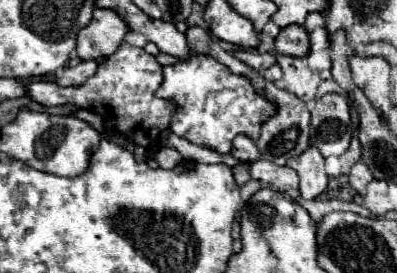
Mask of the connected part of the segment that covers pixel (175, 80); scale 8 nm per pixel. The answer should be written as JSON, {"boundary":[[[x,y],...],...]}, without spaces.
{"boundary":[[[195,55],[189,61],[165,65],[163,77],[163,85],[155,95],[171,99],[177,105],[177,111],[171,119],[171,131],[217,153],[229,153],[231,141],[239,133],[247,135],[251,141],[257,141],[261,125],[275,115],[275,105],[255,93],[247,77],[229,73],[225,65],[217,63],[209,55]]]}

